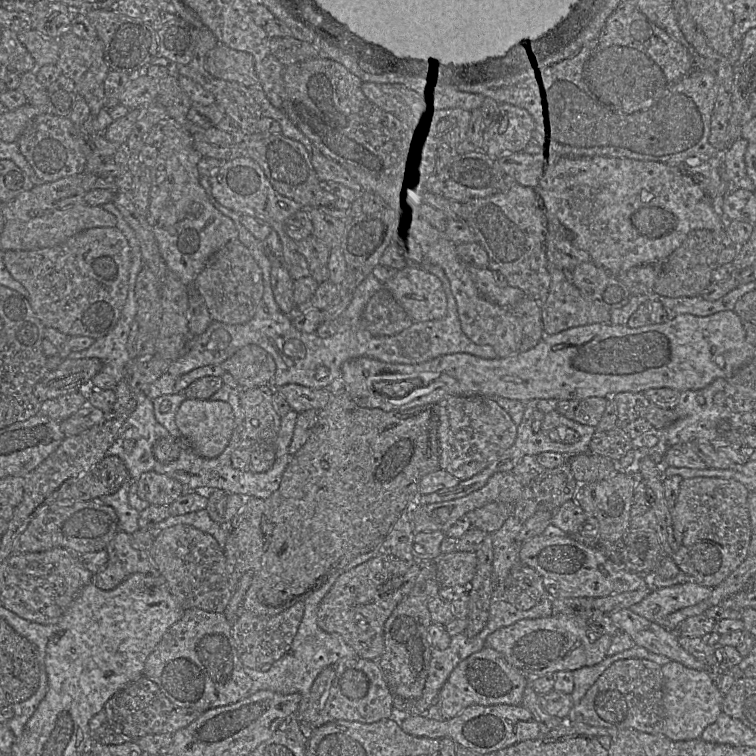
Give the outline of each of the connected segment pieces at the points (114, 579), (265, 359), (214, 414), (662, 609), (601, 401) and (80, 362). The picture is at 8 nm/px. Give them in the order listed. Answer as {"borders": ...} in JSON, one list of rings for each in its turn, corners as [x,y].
{"borders":[[[[118,531],[106,547],[108,561],[104,568],[93,574],[92,582],[102,590],[111,590],[123,580],[135,573],[159,575],[156,565],[151,558],[149,551],[139,549],[132,539],[132,536],[124,531]]],[[[254,344],[242,347],[220,366],[233,376],[240,389],[272,385],[276,371],[273,357]]],[[[186,398],[176,413],[176,425],[197,454],[204,458],[218,457],[227,447],[234,427],[233,409],[227,402]]],[[[691,581],[660,589],[652,588],[643,600],[629,609],[648,621],[658,623],[673,612],[708,599],[711,591],[711,588]]],[[[591,397],[580,400],[560,400],[556,410],[567,419],[596,427],[605,411],[606,398]]],[[[66,358],[35,385],[34,393],[40,401],[57,398],[69,392],[88,388],[92,378],[103,367],[97,358]]]]}

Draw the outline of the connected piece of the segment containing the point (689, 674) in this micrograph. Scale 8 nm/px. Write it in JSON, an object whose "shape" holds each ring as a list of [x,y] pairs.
{"shape":[[[669,661],[661,667],[661,674],[664,708],[662,734],[672,741],[700,738],[704,729],[722,713],[724,695],[715,685],[712,671],[696,670]]]}

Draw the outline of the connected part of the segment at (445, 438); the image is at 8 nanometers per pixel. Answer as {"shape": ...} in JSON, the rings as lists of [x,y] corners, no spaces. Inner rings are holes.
{"shape":[[[472,395],[472,396],[451,396],[447,397],[434,405],[431,405],[427,408],[431,408],[431,413],[435,417],[435,425],[436,425],[436,432],[440,446],[440,455],[439,455],[439,468],[442,470],[447,471],[460,481],[469,479],[474,475],[478,474],[479,472],[486,469],[492,462],[498,459],[506,450],[508,450],[515,442],[517,437],[517,426],[508,412],[503,409],[499,404],[493,401],[491,398],[487,396],[480,396],[480,395]]]}

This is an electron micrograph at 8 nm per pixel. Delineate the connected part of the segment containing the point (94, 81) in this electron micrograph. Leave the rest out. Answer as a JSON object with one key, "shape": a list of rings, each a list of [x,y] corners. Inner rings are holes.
{"shape":[[[71,31],[63,34],[58,40],[60,55],[57,66],[63,76],[73,80],[78,95],[86,101],[91,116],[95,117],[101,109],[105,108],[104,81],[110,71],[104,59],[104,44],[99,38],[83,39]]]}

